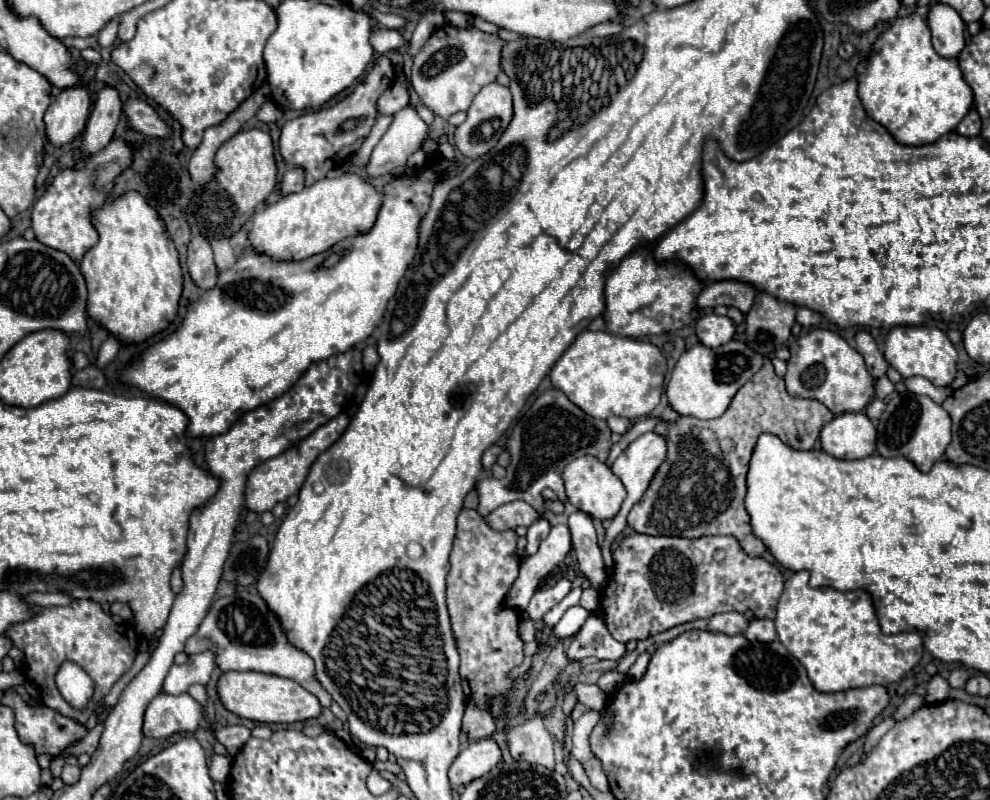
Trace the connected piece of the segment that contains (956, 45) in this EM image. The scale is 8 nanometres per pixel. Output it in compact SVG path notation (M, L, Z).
M935 2L931 6L929 30L933 34L933 48L941 56L955 58L965 46L965 22L949 4Z

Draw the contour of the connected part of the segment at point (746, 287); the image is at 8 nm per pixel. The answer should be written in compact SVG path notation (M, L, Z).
M715 280L715 282L709 282L705 286L701 296L697 298L697 304L701 308L715 308L719 304L735 306L743 314L747 314L751 304L753 304L755 294L757 294L757 290L751 284L747 284L747 282L739 282L739 280Z

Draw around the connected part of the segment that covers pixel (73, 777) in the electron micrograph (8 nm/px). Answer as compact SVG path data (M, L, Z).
M65 764L65 766L63 766L63 772L61 772L61 780L63 780L65 784L75 784L75 782L79 780L79 772L81 772L79 766Z

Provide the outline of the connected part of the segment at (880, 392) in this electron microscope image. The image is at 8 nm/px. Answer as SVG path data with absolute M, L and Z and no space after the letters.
M885 375L876 381L875 391L876 397L884 400L888 395L895 391L895 385Z

